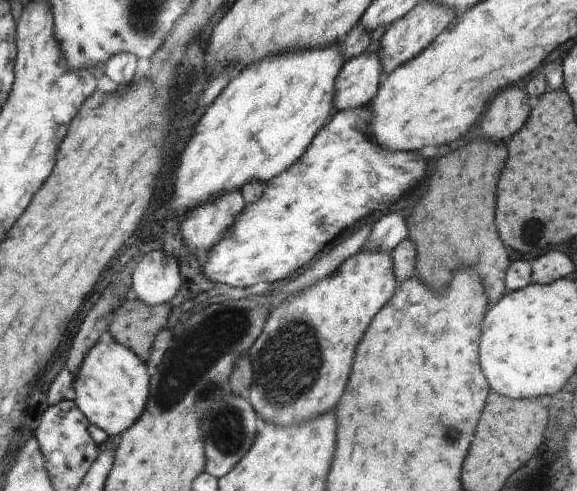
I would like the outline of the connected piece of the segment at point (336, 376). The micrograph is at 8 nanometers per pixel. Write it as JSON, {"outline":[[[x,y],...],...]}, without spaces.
{"outline":[[[365,247],[333,274],[268,313],[263,332],[249,350],[253,382],[247,393],[262,420],[291,426],[335,408],[345,390],[357,342],[395,288],[391,255]]]}

